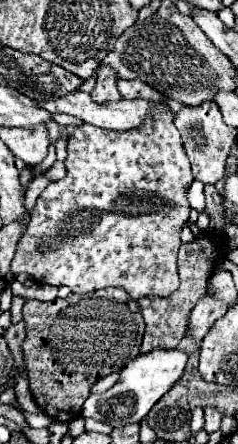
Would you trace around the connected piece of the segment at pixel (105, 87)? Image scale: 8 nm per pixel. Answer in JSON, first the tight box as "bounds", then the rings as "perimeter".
{"bounds":[90,67,120,103],"perimeter":[[[102,67],[98,71],[98,79],[96,79],[96,87],[94,91],[90,93],[90,97],[96,101],[96,103],[106,103],[106,101],[118,101],[120,99],[120,93],[116,89],[116,73],[108,67]]]}

